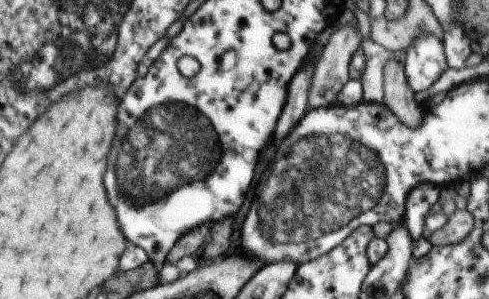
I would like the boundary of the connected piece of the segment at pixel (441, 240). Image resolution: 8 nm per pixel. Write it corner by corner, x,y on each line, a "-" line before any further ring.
467,208
457,209
447,218
446,224
440,230
431,234
430,242
433,246
459,243
467,237
473,226
473,214

